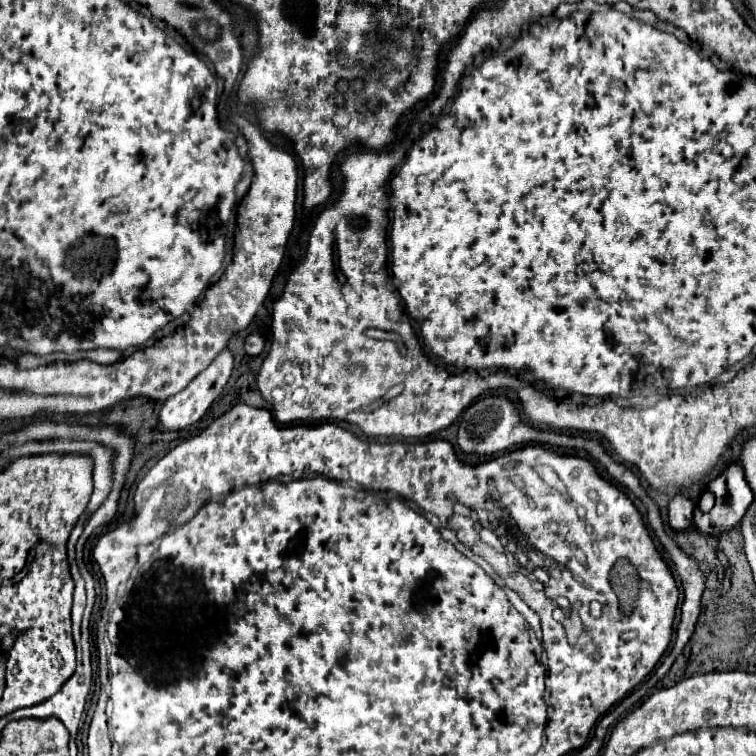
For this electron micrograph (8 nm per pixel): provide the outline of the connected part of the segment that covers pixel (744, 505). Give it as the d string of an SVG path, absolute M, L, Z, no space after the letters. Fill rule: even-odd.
M730 465L722 475L708 483L708 491L714 493L716 505L708 513L694 511L696 531L704 535L722 535L738 529L754 501L754 493L744 479L742 467Z

